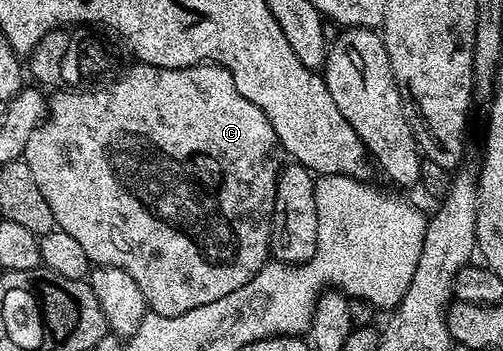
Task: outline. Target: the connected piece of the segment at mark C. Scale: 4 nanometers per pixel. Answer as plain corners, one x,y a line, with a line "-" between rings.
135,64
132,70
124,69
114,82
106,86
59,88
52,94
55,95
50,95
47,117
35,129
33,136
29,136
22,161
26,162
29,172
33,172
33,180
37,180
37,188
41,188
41,196
48,201
49,208
53,208
56,227
77,239
85,256
89,256
95,266
125,268
125,272
129,272
129,276
137,280
137,288
141,288
147,299
150,313
181,316
181,312
201,308
201,304
213,304
213,300
221,300
221,296
237,292
241,284
249,284
249,280
257,276
259,269
267,265
275,193
281,169
281,147
273,132
273,124
269,124
265,112
261,112
261,108
257,108
253,100
245,100
245,96
237,92
233,76
223,66
200,64
185,68
157,68

